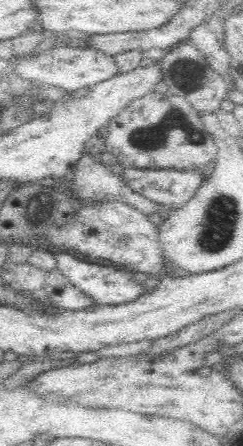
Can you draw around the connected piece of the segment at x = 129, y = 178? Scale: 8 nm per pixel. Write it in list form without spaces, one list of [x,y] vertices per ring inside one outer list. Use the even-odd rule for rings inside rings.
[[[125,166],[118,171],[122,180],[135,193],[148,197],[162,208],[179,207],[193,197],[209,172],[208,166],[192,169],[139,169]],[[125,171],[125,173],[121,173]]]

